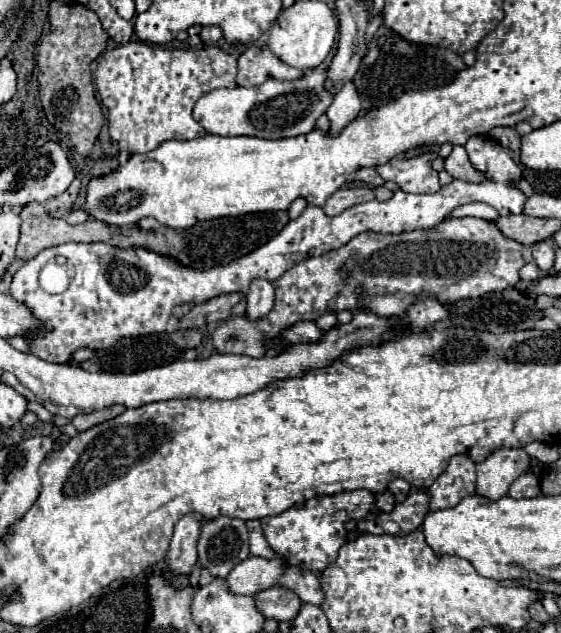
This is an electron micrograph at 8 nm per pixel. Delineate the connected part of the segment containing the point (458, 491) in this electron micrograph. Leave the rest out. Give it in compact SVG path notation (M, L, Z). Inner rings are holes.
M467 453L455 455L447 469L429 487L431 511L455 507L463 497L475 493L475 463Z

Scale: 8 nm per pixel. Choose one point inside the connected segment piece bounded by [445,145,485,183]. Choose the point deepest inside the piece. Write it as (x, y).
(458, 164)

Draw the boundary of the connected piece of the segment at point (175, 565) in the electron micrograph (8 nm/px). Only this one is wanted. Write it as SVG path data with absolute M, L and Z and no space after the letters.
M189 513L179 519L169 547L169 569L175 573L191 573L197 561L197 541L201 535L203 517L199 513Z

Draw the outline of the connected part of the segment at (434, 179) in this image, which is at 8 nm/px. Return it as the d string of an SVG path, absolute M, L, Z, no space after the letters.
M421 153L413 159L405 159L405 155L397 155L385 165L377 165L377 173L385 181L395 181L399 189L407 193L437 193L441 189L437 171L431 167L431 161L437 153Z

